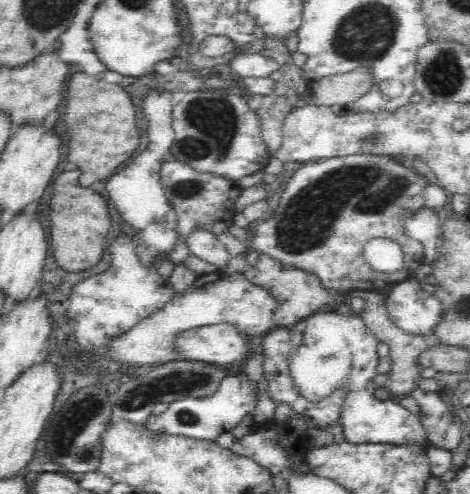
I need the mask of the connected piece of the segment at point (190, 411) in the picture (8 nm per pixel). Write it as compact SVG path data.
M227 377L219 384L217 391L209 397L183 397L167 405L158 415L149 414L142 423L144 428L155 435L175 435L194 440L213 440L224 431L231 431L243 415L253 413L257 403L257 384L237 377Z

